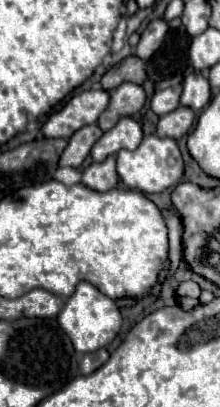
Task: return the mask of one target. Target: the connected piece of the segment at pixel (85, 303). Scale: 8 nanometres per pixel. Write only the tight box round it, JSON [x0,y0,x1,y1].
[58,281,122,353]

